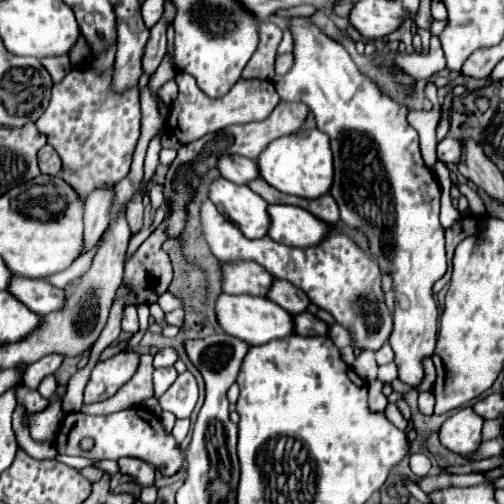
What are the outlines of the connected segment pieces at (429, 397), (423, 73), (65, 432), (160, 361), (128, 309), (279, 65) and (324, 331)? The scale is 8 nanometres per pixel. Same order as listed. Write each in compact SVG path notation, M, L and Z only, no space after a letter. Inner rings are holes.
M427 391L419 393L418 407L422 414L431 416L434 413L435 398L433 392Z
M432 36L432 40L430 40L430 54L428 54L428 56L400 52L398 64L400 64L410 76L428 80L432 74L436 74L438 70L442 70L442 68L446 66L446 58L444 58L444 52L442 52L442 48L440 48L438 36Z
M134 406L134 408L126 408L120 412L112 412L106 416L90 416L84 412L72 412L66 414L62 428L56 436L56 448L58 454L68 454L68 456L86 456L86 458L110 458L110 460L118 460L122 456L136 456L142 458L146 462L150 462L152 466L160 468L162 474L170 476L174 472L178 472L184 466L184 456L178 450L178 444L172 436L168 436L158 420L156 414L150 414L144 406ZM82 438L94 438L94 448L90 452L84 452L78 444Z
M164 348L164 350L156 352L156 358L154 358L154 368L170 368L176 360L178 360L176 350L172 350L172 348Z
M132 304L124 306L124 316L122 316L122 330L128 334L136 334L138 332L138 316L136 316L136 308Z
M282 54L282 56L278 56L278 58L276 58L276 74L280 74L280 76L288 74L290 68L292 68L292 60L294 60L292 54Z
M310 312L294 316L294 330L300 336L328 336L328 324Z

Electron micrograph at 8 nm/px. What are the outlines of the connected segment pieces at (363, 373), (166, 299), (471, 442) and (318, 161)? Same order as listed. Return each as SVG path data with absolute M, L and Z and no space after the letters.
M362 350L352 365L354 371L366 382L377 378L378 368L373 351Z
M164 292L164 296L158 298L158 304L164 312L172 312L176 308L184 308L184 298L172 294L172 292Z
M470 406L456 410L440 426L440 442L458 454L472 454L482 442L484 418L476 416Z
M318 128L298 130L290 136L274 140L258 158L260 176L284 194L294 194L302 198L318 198L330 192L332 186L332 150L330 140Z

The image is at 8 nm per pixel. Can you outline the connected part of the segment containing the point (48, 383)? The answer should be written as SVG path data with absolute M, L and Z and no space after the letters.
M46 376L42 382L40 382L40 386L38 386L38 392L48 400L52 394L54 394L54 390L56 390L56 380L54 380L54 376Z

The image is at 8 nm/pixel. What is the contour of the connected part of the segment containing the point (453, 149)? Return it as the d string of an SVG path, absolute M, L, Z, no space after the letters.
M444 138L438 144L438 158L446 164L458 162L460 160L460 152L462 152L462 140L454 140L454 138Z

